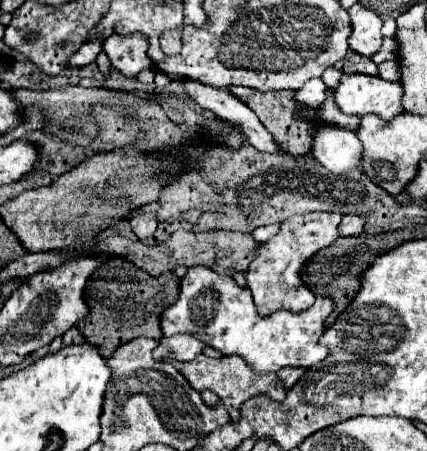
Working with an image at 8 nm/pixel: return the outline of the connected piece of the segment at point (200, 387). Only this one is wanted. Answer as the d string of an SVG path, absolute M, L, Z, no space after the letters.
M200 354L190 362L176 362L176 368L180 368L180 372L182 372L182 376L186 376L188 384L192 384L192 388L196 388L198 392L212 390L222 400L222 404L226 406L232 420L240 418L240 406L254 396L264 394L272 400L282 400L286 396L286 390L282 388L282 382L278 380L276 374L256 374L256 372L252 372L252 368L248 368L248 364L244 360L240 360L240 356L222 356L218 360L212 360L204 354Z

